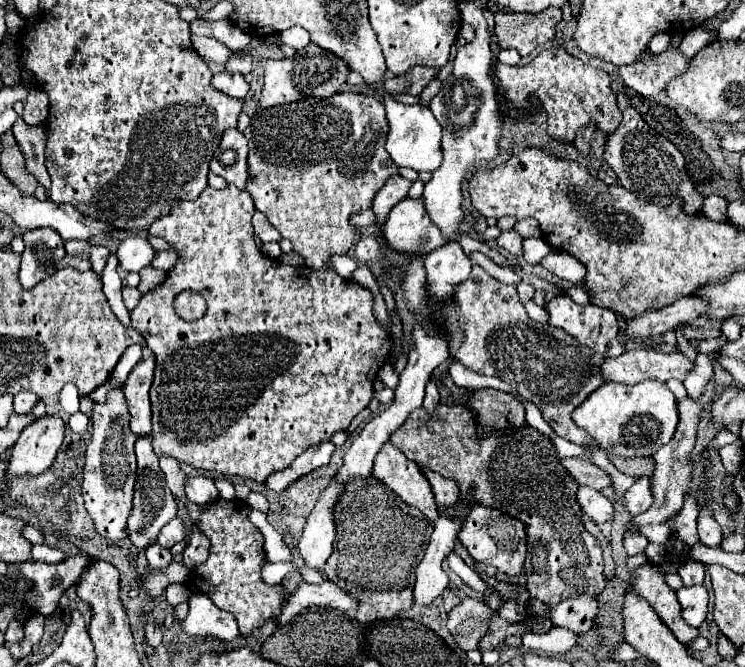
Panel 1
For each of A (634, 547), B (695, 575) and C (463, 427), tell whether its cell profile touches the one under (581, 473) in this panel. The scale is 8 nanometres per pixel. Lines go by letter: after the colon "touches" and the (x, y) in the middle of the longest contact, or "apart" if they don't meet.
A: apart
B: apart
C: touches (568, 472)

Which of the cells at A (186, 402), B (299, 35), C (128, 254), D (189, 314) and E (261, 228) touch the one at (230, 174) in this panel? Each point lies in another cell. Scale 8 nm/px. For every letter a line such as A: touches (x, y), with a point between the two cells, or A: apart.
A: touches (236, 186)
B: apart
C: apart
D: apart
E: apart

